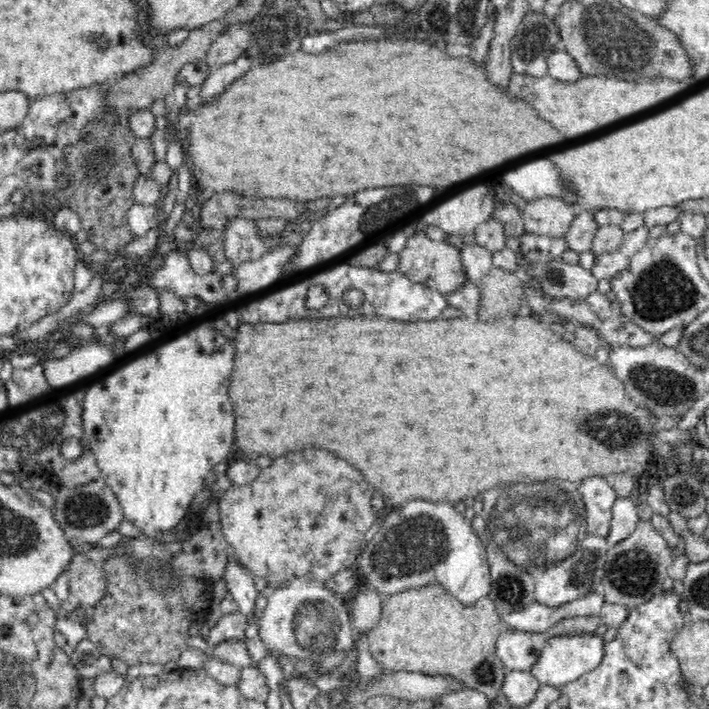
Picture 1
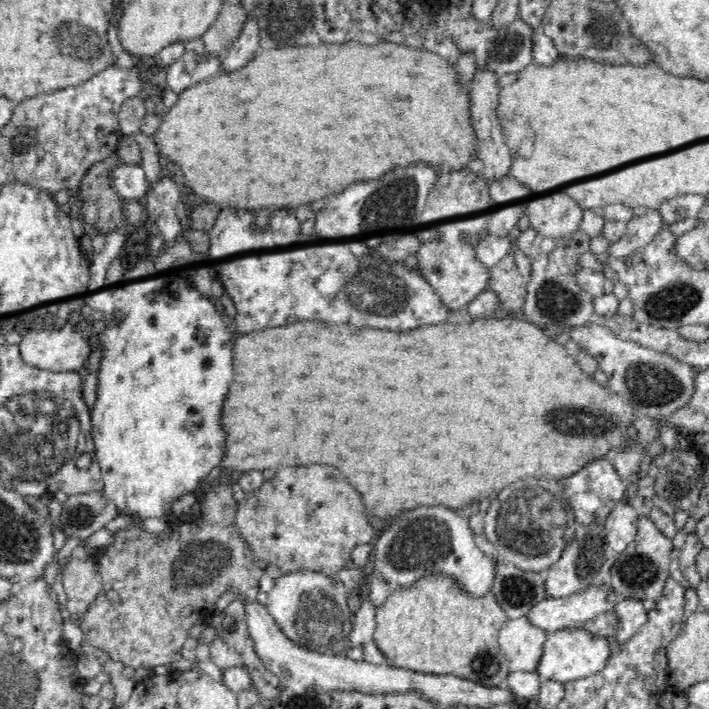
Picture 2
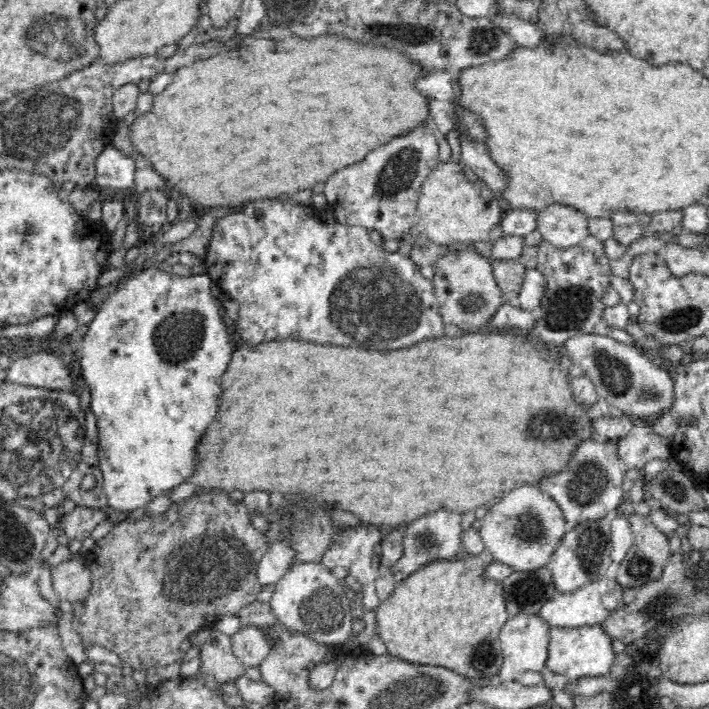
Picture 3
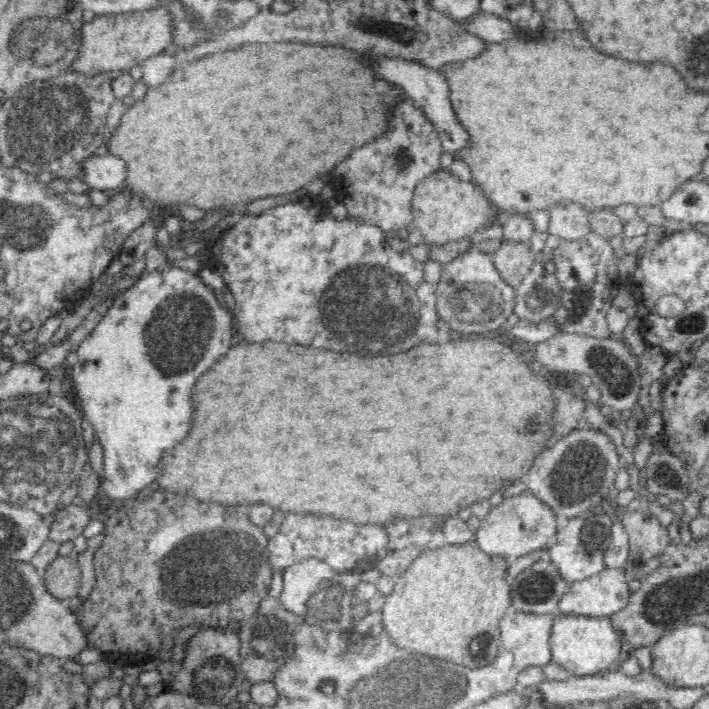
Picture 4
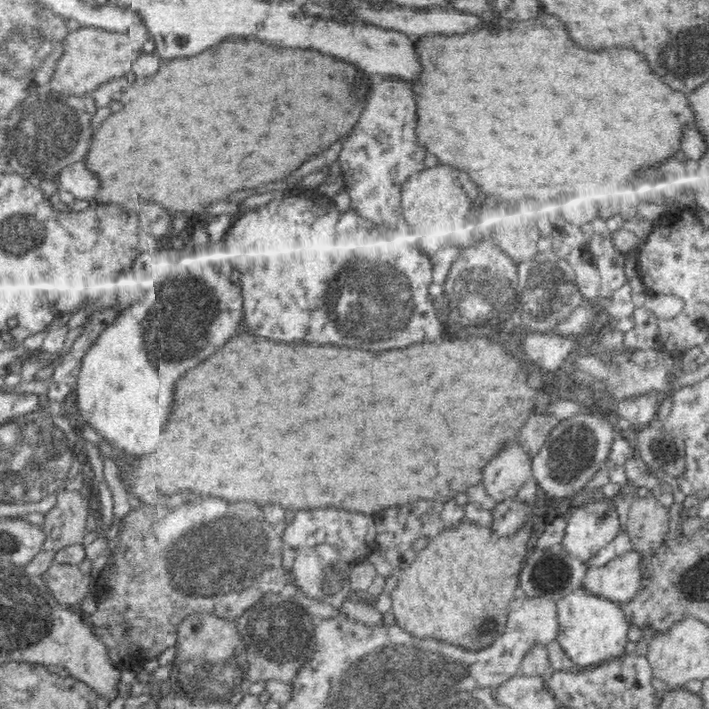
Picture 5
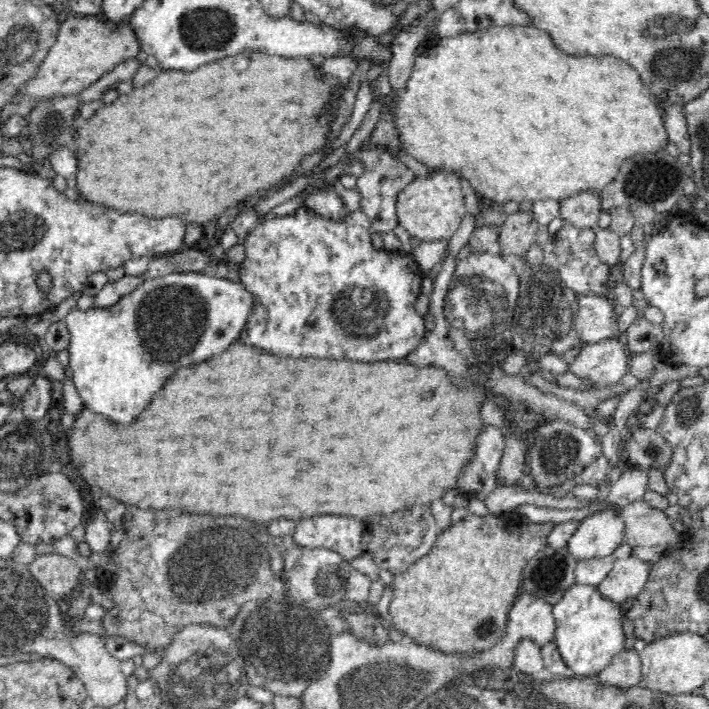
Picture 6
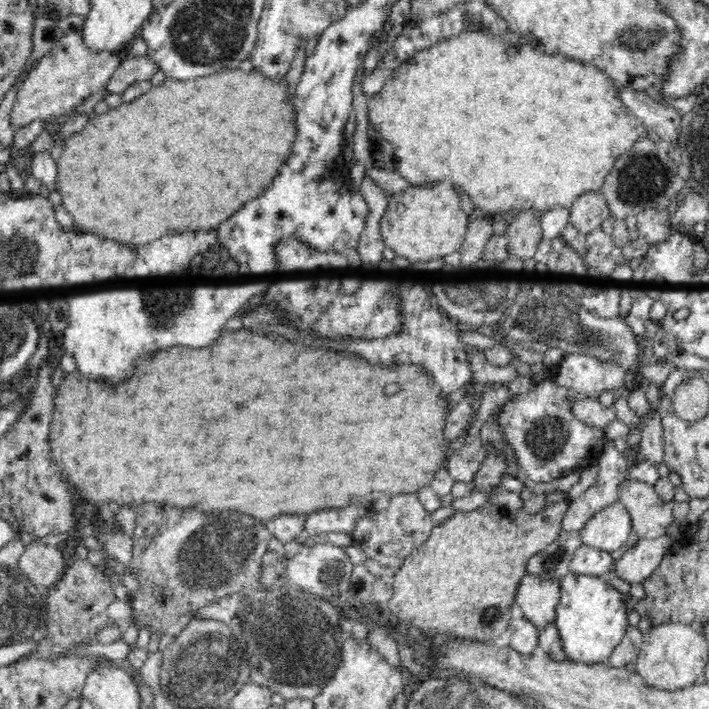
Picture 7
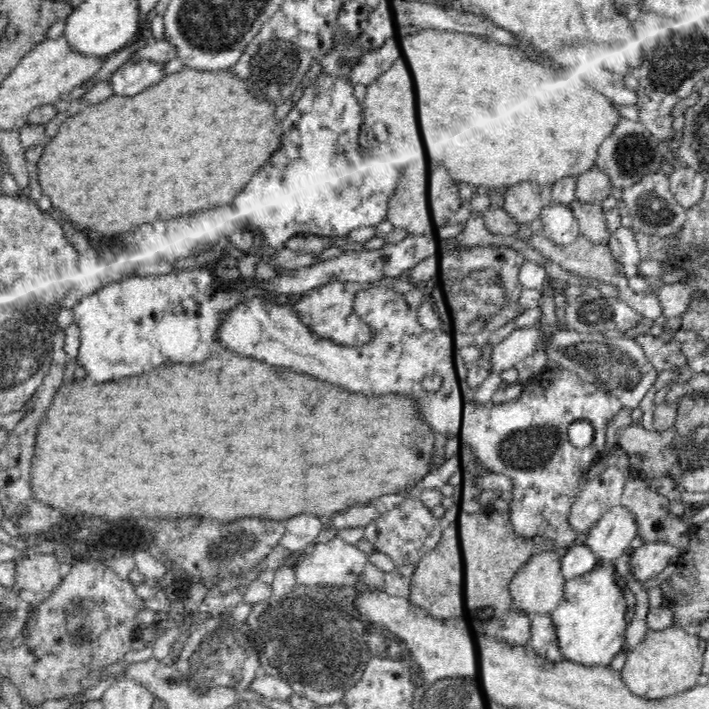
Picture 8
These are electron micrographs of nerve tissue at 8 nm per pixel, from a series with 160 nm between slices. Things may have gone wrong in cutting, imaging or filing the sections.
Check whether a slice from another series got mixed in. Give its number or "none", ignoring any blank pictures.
none

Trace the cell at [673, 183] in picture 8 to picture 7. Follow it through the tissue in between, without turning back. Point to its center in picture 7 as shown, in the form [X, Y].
[693, 209]

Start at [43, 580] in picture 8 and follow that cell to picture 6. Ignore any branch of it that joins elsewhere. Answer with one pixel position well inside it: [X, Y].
[57, 573]

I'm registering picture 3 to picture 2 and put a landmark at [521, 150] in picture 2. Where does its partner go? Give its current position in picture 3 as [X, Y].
[518, 138]

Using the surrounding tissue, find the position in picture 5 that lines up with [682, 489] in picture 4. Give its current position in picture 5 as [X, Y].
[686, 480]

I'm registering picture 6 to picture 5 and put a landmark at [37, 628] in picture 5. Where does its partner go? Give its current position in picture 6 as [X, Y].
[32, 620]

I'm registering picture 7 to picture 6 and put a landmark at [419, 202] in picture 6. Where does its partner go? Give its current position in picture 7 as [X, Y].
[419, 222]

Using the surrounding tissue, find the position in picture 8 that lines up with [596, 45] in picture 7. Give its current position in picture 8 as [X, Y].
[585, 43]

